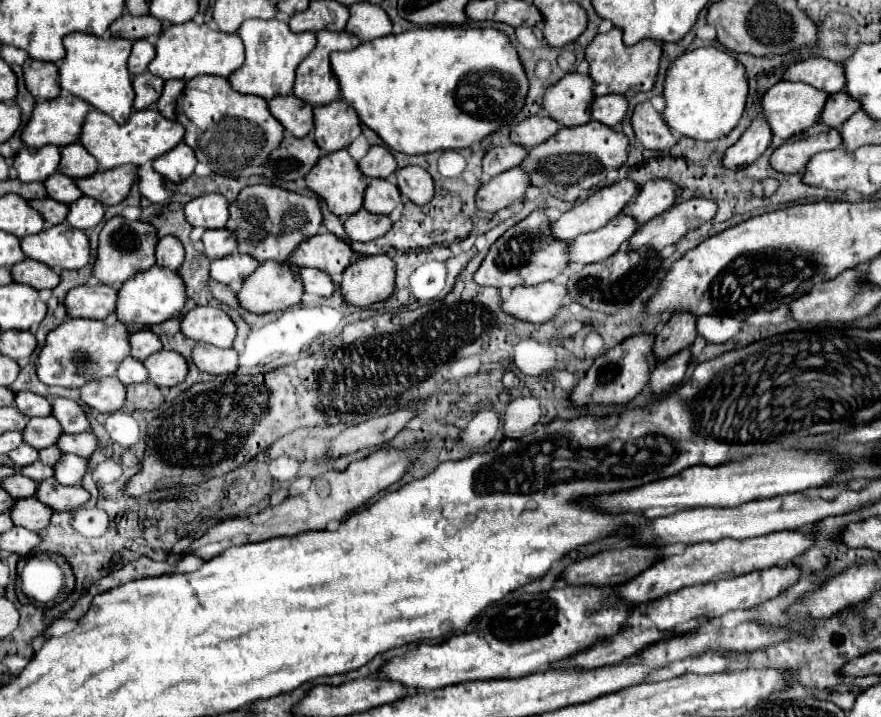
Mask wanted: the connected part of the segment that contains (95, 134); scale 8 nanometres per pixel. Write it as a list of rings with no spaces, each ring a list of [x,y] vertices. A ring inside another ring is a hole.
[[[150,106],[146,110],[134,112],[124,124],[118,124],[116,120],[108,118],[108,114],[100,114],[100,110],[90,110],[80,130],[78,144],[82,144],[96,158],[100,170],[110,170],[124,164],[140,166],[144,162],[152,162],[158,156],[172,150],[178,142],[182,142],[182,138],[184,138],[184,128],[180,126],[180,122],[166,120],[156,110],[156,106]]]

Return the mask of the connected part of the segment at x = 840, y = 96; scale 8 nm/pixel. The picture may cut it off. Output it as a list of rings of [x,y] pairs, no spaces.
[[[836,92],[832,96],[828,96],[830,100],[826,100],[818,122],[830,126],[830,128],[840,128],[854,112],[860,110],[860,106],[856,106],[856,102],[852,102],[852,98],[848,98],[846,92]]]

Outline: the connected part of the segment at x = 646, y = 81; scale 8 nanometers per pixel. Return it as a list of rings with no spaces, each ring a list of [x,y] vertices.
[[[612,28],[606,34],[598,34],[586,48],[586,62],[590,66],[590,78],[594,82],[594,96],[648,92],[654,86],[658,74],[660,54],[660,46],[652,40],[644,40],[634,46],[624,46],[620,30]]]

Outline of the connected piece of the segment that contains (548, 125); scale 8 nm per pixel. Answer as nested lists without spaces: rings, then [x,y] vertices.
[[[534,114],[534,116],[524,118],[516,126],[512,126],[510,140],[514,144],[520,144],[530,150],[530,148],[538,146],[540,142],[546,142],[546,138],[556,134],[558,128],[560,126],[552,118],[548,118],[546,114]]]

